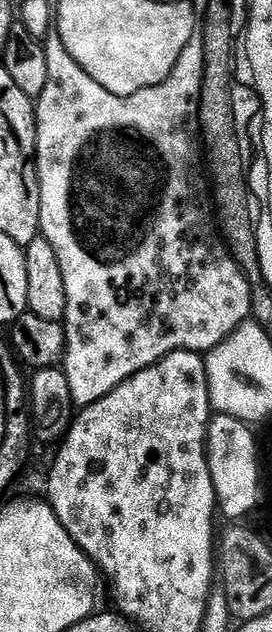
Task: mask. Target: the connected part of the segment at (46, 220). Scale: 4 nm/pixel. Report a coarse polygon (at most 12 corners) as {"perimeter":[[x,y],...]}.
{"perimeter":[[48,50],[40,233],[83,408],[252,314],[203,77]]}

